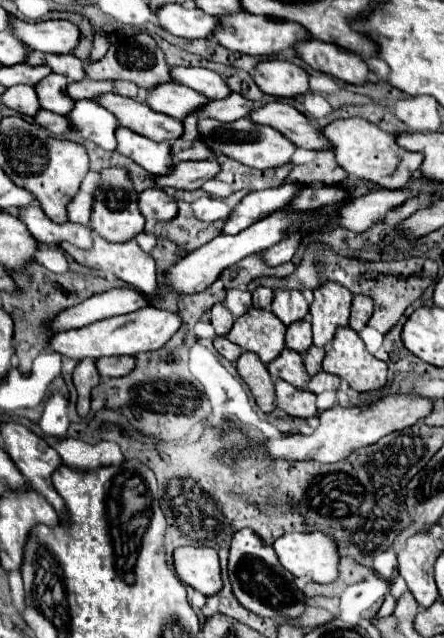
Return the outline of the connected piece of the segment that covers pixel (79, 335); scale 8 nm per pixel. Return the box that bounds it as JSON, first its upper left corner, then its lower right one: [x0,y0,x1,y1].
[49,306,181,360]

